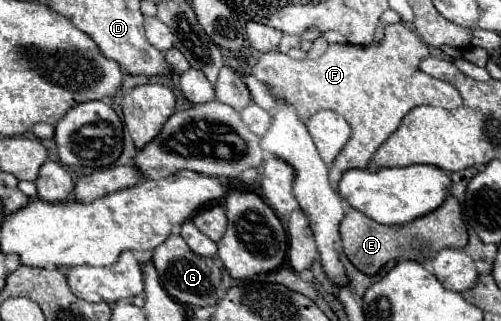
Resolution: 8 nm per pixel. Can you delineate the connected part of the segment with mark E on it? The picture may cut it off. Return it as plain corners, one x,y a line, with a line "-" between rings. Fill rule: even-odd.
449,195
445,203
435,209
429,215
423,215
411,223
405,225
381,225
363,215
361,211
349,211
341,221
341,241
343,251
349,257
349,261
365,275
373,277
381,271
381,267
387,261
401,261
401,259
413,259
419,263
425,263
437,255
443,247
465,247
467,245
467,227
463,223
461,207
453,197

